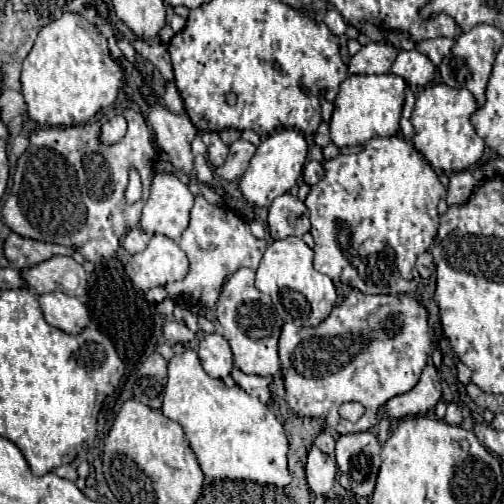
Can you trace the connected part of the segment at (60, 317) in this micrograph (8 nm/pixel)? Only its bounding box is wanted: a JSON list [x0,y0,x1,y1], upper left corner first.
[39,291,89,335]

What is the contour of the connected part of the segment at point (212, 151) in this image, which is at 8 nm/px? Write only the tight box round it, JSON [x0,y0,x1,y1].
[201,133,229,167]

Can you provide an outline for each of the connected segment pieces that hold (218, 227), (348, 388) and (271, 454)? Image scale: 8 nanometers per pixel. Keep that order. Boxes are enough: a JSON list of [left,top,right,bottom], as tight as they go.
[[165,195,267,307],[279,289,433,435],[163,349,291,487]]

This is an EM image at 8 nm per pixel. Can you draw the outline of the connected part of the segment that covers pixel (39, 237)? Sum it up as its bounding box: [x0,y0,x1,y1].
[1,109,155,263]

